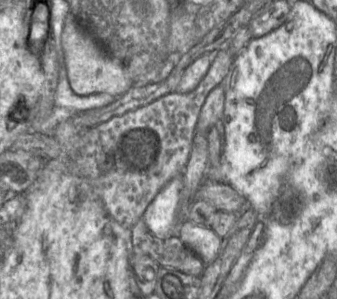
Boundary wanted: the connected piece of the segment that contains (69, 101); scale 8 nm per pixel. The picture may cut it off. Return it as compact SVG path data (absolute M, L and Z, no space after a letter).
M62 65L55 96L55 107L68 109L70 111L88 111L102 108L113 103L117 98L105 94L94 94L79 96L70 87L67 71Z

